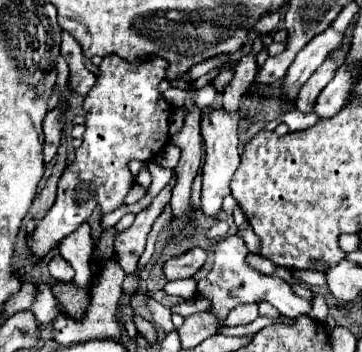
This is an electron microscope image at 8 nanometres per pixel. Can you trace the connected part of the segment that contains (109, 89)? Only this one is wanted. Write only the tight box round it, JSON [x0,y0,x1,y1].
[28,56,170,260]

